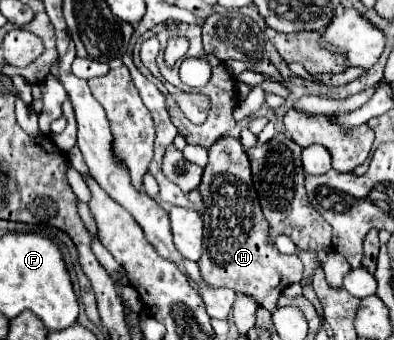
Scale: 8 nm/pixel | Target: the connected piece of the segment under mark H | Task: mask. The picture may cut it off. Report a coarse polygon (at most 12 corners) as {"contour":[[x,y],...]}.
{"contour":[[222,137],[198,187],[202,281],[274,311],[302,281],[270,243],[250,161]]}

